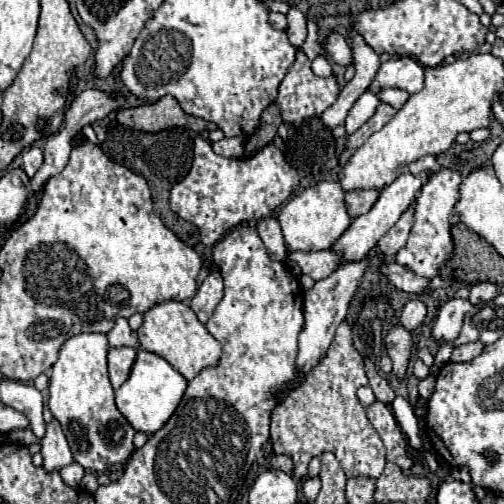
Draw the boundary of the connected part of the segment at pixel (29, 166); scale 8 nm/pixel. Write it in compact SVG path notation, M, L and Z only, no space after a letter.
M32 146L32 148L28 148L28 150L24 150L22 152L22 168L24 168L24 172L32 178L34 174L36 174L36 170L42 166L42 150L40 148L36 148L36 146Z

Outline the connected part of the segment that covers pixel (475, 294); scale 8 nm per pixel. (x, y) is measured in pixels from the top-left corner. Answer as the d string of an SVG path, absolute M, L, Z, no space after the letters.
M478 282L470 288L470 302L478 304L478 302L488 302L498 294L498 286L492 282Z

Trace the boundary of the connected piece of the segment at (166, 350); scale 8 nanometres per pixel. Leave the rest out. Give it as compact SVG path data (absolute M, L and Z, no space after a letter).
M168 300L162 304L156 304L144 314L144 324L138 330L140 346L148 352L154 352L162 356L166 362L170 362L186 380L192 380L200 370L218 366L222 346L220 342L206 330L206 326L196 318L188 302L176 302Z

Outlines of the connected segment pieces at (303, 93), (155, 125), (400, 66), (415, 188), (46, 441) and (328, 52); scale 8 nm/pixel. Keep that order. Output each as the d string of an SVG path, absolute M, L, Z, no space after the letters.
M298 50L294 66L288 70L288 74L284 76L284 80L280 82L276 104L280 108L280 114L282 114L284 122L300 124L304 118L320 116L328 106L332 106L336 102L338 94L340 94L340 86L338 86L336 78L334 76L330 76L330 78L318 78L318 76L314 76L312 70L310 70L310 60L306 58L306 54L302 50Z
M162 96L152 104L146 102L136 108L122 108L118 110L116 120L122 126L142 132L160 132L172 126L192 128L194 132L202 132L208 128L206 120L186 114L174 96Z
M400 56L396 60L390 58L388 62L382 62L368 90L378 94L386 88L402 88L410 94L420 92L424 88L424 68L410 56Z
M424 170L424 172L420 172L420 174L410 174L410 172L400 174L390 186L386 186L384 190L380 190L378 200L376 200L376 204L370 208L368 214L362 214L362 216L358 216L356 220L352 220L350 228L340 236L340 240L332 246L332 250L338 252L338 254L342 256L342 260L360 260L360 258L364 258L364 256L370 252L370 248L374 248L376 242L378 242L378 240L398 222L398 218L408 210L408 206L416 200L420 188L428 182L430 176L432 176L430 170Z
M52 420L46 426L46 436L40 440L40 454L44 458L46 472L60 472L64 466L74 462L70 446L66 442L66 436L58 420Z
M332 32L328 36L326 46L322 48L322 56L328 56L338 66L350 66L354 62L350 46L348 46L346 38L340 32Z

